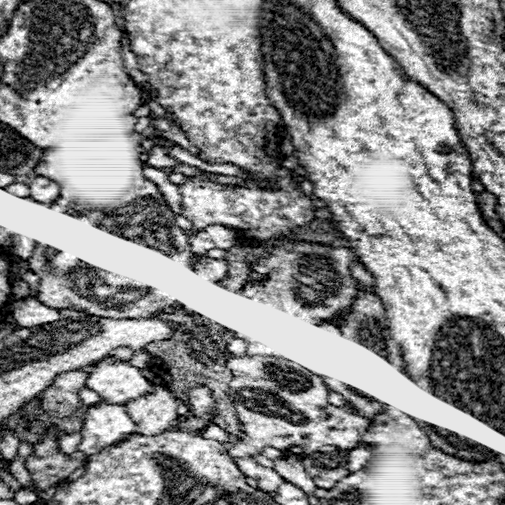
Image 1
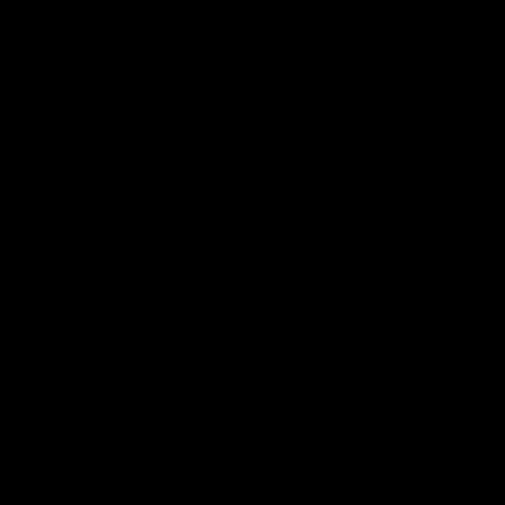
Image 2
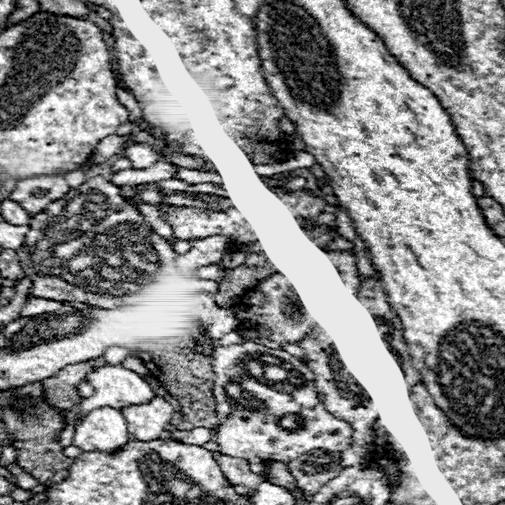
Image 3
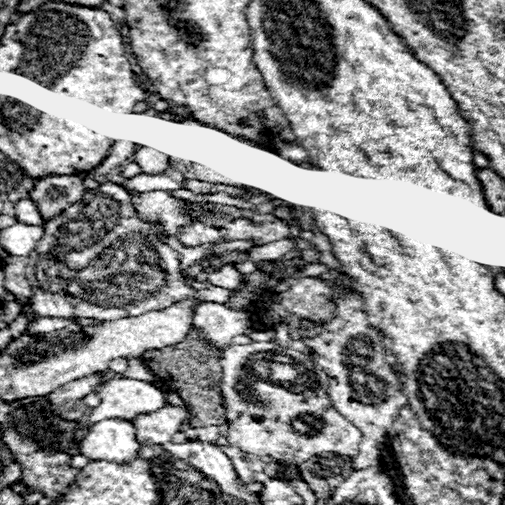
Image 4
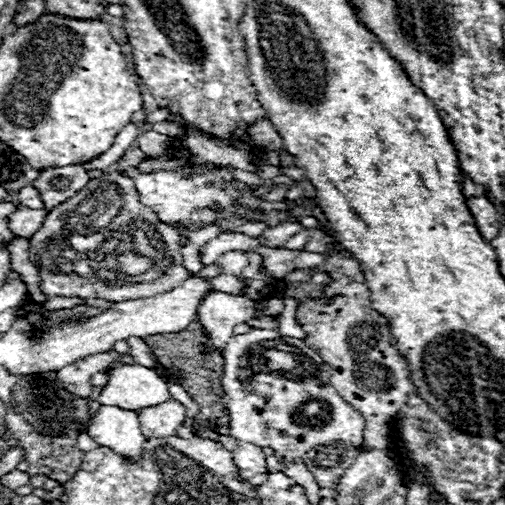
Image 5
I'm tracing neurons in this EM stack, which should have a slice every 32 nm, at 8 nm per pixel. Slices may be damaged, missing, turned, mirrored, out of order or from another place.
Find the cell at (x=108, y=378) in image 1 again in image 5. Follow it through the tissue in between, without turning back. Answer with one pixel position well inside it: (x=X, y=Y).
(x=130, y=388)

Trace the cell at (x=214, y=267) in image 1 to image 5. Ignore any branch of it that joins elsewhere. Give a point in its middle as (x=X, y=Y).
(x=219, y=313)

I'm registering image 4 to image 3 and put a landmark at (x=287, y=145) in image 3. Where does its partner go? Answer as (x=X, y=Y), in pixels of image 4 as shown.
(x=278, y=137)

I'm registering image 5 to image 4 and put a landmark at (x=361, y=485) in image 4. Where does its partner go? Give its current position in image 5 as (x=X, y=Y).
(x=365, y=471)

